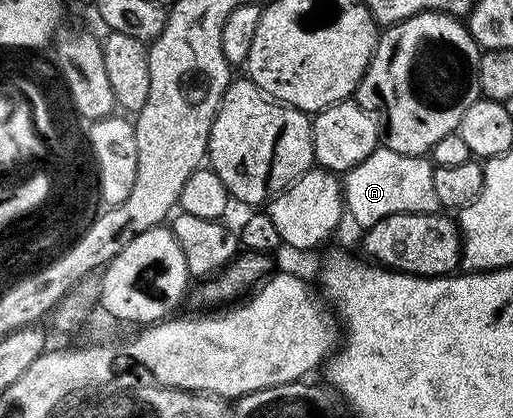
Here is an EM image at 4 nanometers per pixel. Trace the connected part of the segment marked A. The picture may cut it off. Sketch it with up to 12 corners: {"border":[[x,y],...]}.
{"border":[[379,146],[345,173],[343,201],[365,230],[439,211],[433,163]]}

